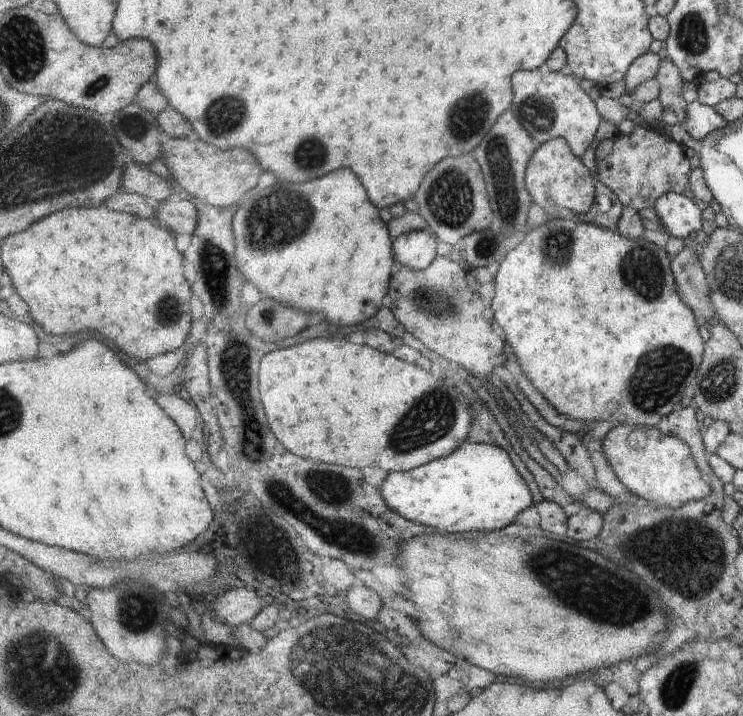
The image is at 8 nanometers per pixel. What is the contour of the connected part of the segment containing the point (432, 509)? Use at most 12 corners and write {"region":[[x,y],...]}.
{"region":[[462,444],[389,473],[403,518],[500,532],[535,504],[506,450]]}

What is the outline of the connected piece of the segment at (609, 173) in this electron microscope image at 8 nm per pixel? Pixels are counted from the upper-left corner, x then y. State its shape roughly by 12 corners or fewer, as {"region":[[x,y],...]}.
{"region":[[656,129],[617,134],[598,180],[623,207],[692,199],[684,149]]}

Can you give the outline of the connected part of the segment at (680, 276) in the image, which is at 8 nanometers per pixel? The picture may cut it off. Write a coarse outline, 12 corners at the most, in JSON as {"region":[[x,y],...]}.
{"region":[[687,242],[670,257],[677,296],[695,320],[716,315],[705,274]]}

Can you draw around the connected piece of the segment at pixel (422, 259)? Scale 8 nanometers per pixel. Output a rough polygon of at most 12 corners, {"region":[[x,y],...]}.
{"region":[[430,229],[394,241],[396,263],[415,272],[437,258]]}

